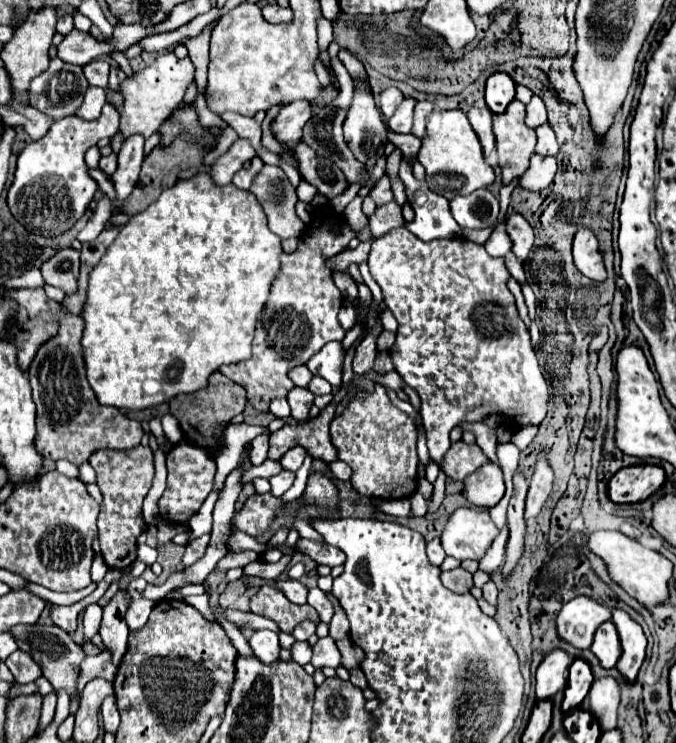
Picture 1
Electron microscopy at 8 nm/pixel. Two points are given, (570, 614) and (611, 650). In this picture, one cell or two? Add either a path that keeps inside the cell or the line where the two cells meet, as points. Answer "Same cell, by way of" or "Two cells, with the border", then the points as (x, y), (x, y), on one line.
Two cells, with the border (590, 648), (594, 639), (594, 634), (596, 633), (596, 630), (599, 628), (599, 625), (602, 625), (605, 621), (611, 620)

